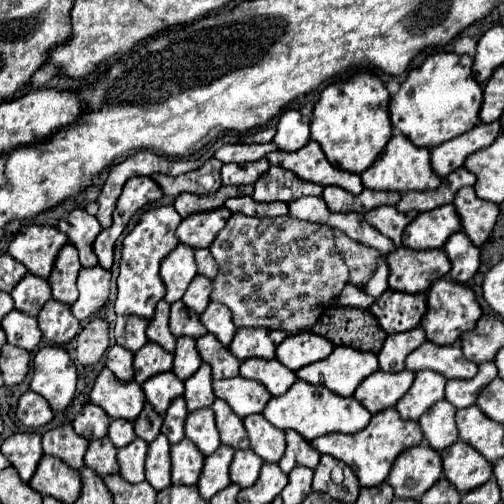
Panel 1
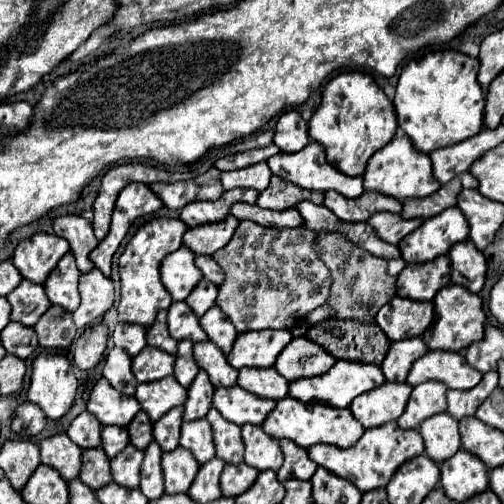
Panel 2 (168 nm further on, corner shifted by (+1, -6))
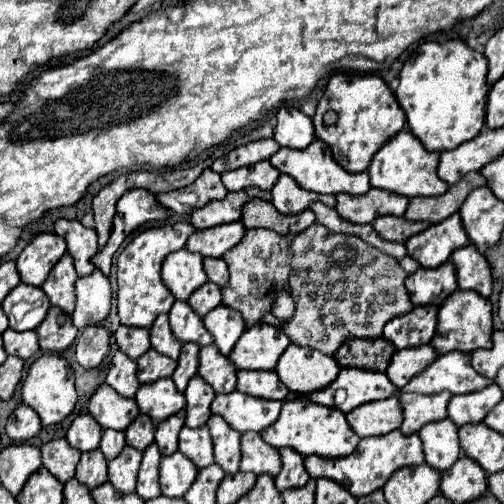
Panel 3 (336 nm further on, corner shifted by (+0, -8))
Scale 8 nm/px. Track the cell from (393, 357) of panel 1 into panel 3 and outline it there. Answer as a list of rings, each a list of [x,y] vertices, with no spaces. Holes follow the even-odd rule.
[[[430,344],[398,350],[394,354],[394,360],[390,362],[390,368],[386,370],[386,376],[390,378],[392,384],[404,388],[416,374],[426,370],[436,360],[436,356],[438,354]]]

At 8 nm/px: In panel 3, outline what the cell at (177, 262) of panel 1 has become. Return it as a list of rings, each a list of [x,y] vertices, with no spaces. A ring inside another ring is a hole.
[[[184,248],[172,252],[162,264],[162,280],[176,300],[188,300],[188,296],[208,280],[202,268],[202,256]]]

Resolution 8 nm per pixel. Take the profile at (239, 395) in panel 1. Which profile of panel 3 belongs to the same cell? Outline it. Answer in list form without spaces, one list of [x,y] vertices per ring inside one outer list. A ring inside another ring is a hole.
[[[238,390],[230,394],[218,394],[212,402],[212,414],[222,416],[234,430],[244,432],[262,432],[272,422],[276,422],[280,414],[282,402],[262,400]]]

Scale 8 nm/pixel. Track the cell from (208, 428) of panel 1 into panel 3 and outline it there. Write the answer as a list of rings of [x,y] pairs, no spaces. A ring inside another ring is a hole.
[[[206,426],[202,428],[182,428],[180,430],[180,444],[178,450],[190,458],[198,468],[206,468],[214,464],[212,456],[212,440]]]

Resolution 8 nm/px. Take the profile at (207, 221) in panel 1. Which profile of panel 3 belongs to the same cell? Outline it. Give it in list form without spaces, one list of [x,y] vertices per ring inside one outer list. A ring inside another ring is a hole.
[[[242,222],[196,230],[194,236],[190,236],[190,240],[186,242],[186,250],[202,254],[203,257],[219,258],[244,238],[244,232],[246,228]]]

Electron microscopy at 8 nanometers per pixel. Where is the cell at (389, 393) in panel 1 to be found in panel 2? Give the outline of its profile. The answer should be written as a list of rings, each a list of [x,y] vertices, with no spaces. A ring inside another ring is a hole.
[[[381,384],[377,390],[369,390],[361,396],[357,396],[351,402],[353,416],[363,424],[363,428],[381,426],[389,420],[397,420],[409,400],[413,386],[409,384]]]

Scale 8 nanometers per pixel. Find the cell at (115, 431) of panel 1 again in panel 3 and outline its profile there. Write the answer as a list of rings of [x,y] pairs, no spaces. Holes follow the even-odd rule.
[[[104,430],[104,432],[102,432],[100,450],[104,452],[106,460],[112,460],[114,456],[118,456],[118,452],[120,452],[124,446],[126,446],[124,432],[114,432],[114,430]]]

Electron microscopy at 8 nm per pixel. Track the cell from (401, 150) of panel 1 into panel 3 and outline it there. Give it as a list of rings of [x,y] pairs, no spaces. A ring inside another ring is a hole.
[[[400,130],[392,140],[388,140],[378,154],[372,158],[368,174],[370,174],[370,184],[374,188],[382,188],[394,194],[402,194],[408,198],[414,196],[440,196],[442,192],[448,190],[448,184],[438,178],[438,160],[440,152],[428,152],[422,142],[410,132],[410,130]]]

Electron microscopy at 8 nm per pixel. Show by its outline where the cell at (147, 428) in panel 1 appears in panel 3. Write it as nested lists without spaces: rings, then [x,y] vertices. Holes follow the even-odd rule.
[[[138,414],[134,424],[126,428],[126,442],[136,450],[146,450],[154,442],[154,422],[146,414]]]

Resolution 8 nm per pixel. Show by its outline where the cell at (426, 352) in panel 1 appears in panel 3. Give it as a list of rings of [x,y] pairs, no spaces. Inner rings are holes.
[[[448,352],[438,356],[438,360],[434,360],[426,372],[414,376],[414,380],[406,384],[404,392],[436,394],[448,390],[452,394],[468,394],[484,390],[490,384],[492,380],[478,374],[464,352]]]

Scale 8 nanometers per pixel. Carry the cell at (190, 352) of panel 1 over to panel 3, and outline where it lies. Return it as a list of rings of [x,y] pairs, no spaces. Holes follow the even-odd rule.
[[[188,342],[182,346],[180,358],[178,358],[178,368],[172,374],[172,380],[180,392],[184,392],[188,380],[198,372],[198,350],[200,350],[200,346],[194,342]]]

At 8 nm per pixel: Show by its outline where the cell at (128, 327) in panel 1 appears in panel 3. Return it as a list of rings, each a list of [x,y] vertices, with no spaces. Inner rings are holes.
[[[120,326],[116,330],[116,342],[126,356],[138,360],[146,350],[150,350],[150,330]]]

